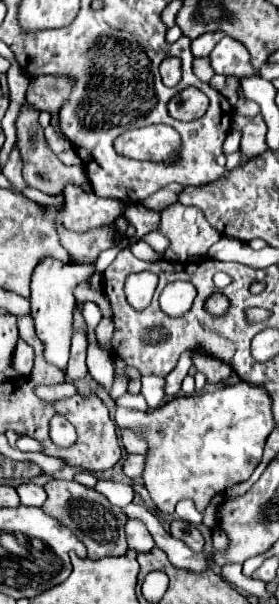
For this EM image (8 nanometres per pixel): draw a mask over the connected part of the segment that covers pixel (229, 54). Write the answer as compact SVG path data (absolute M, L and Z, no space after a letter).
M223 37L213 49L213 55L209 55L209 59L213 71L219 75L237 77L237 79L257 75L257 71L251 65L251 55L247 47L233 37Z

